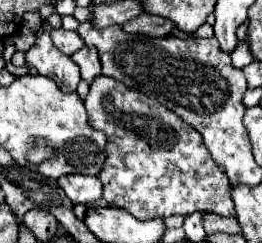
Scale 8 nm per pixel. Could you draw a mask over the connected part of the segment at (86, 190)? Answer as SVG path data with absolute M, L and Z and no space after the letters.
M65 175L59 179L59 185L73 203L83 203L83 205L95 203L97 199L101 199L103 193L101 181L97 177L87 177L87 175Z

